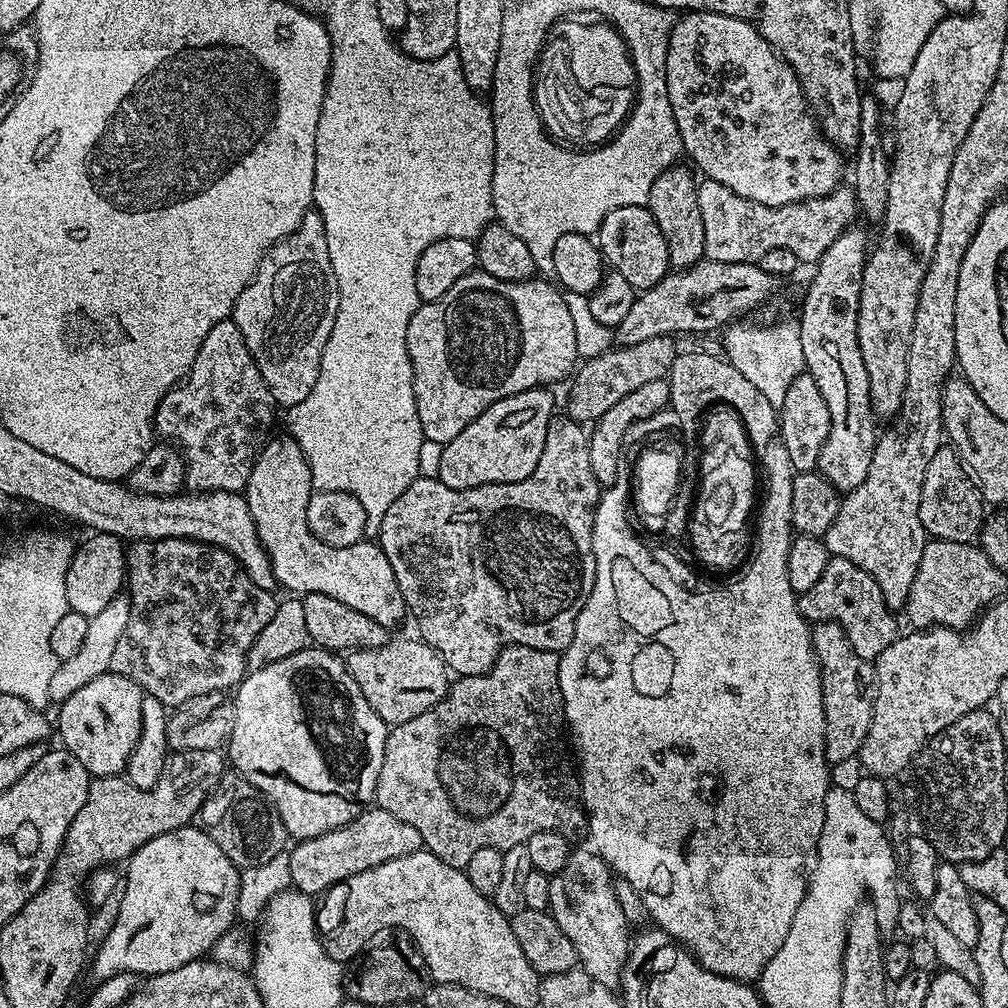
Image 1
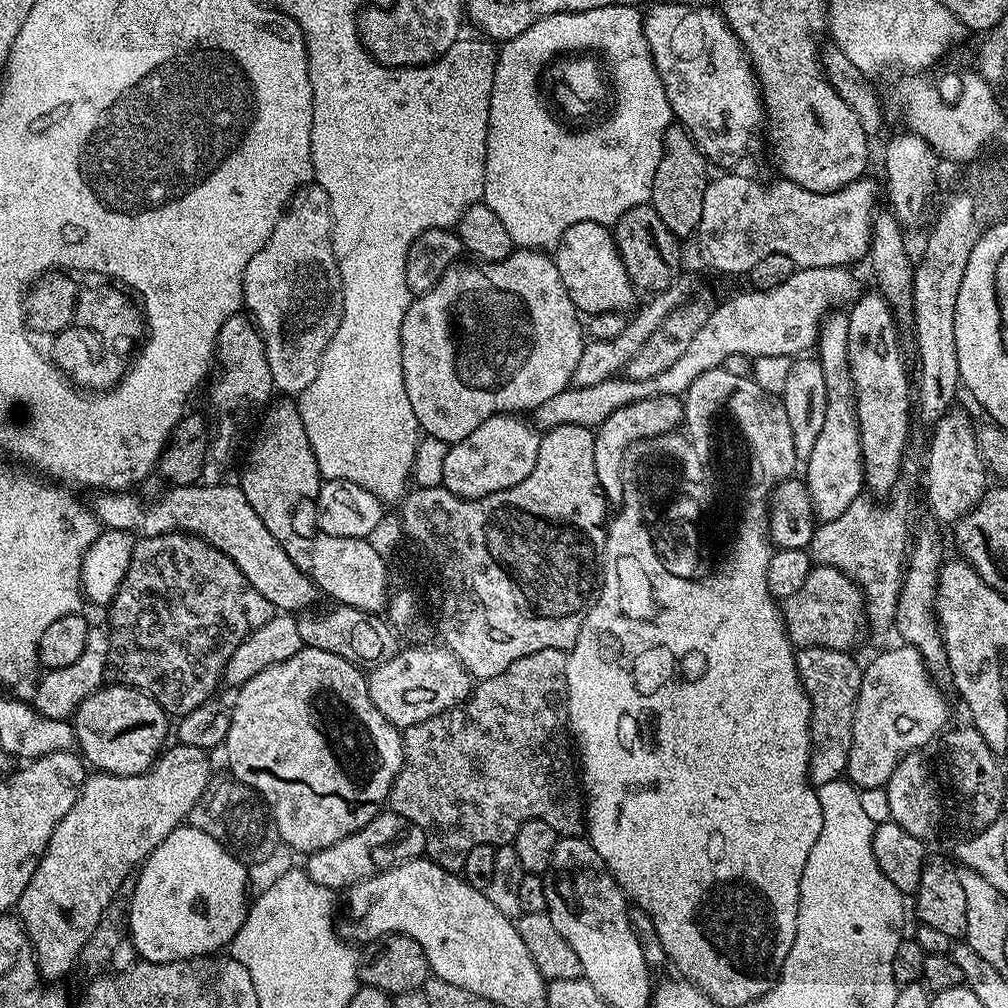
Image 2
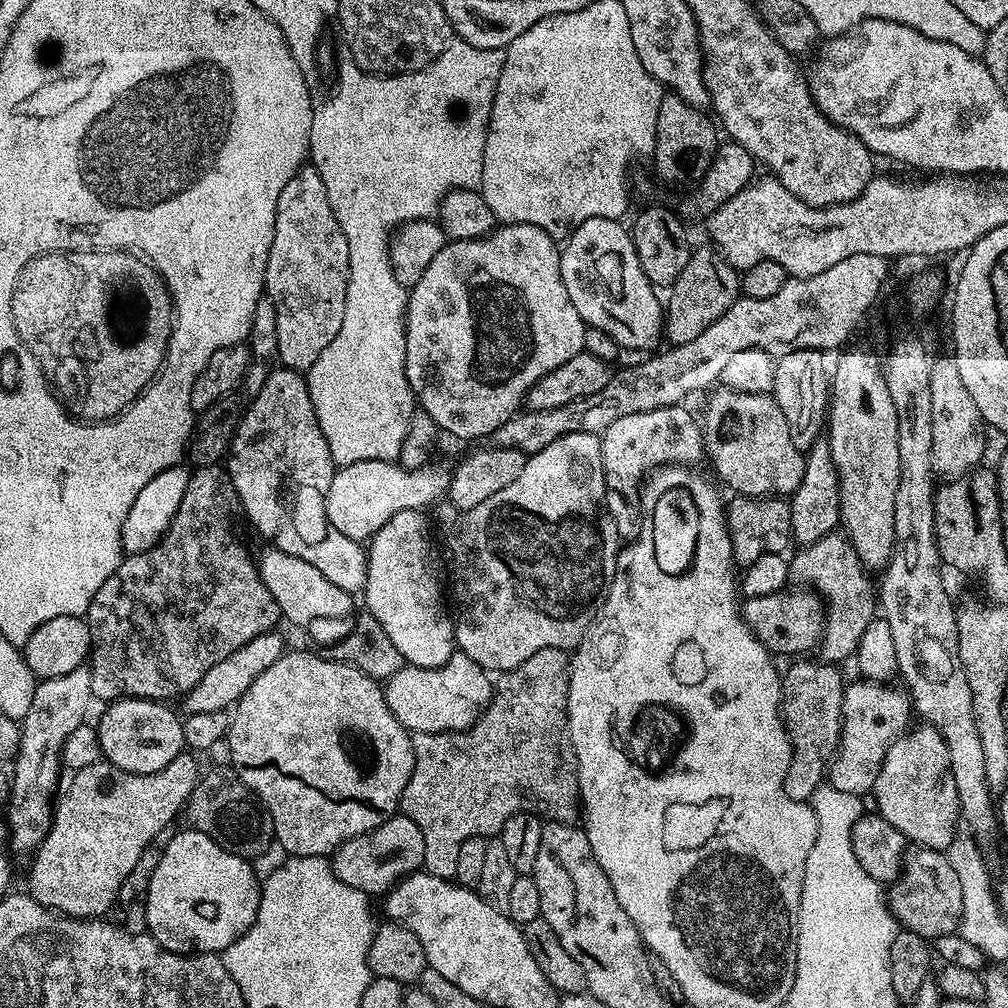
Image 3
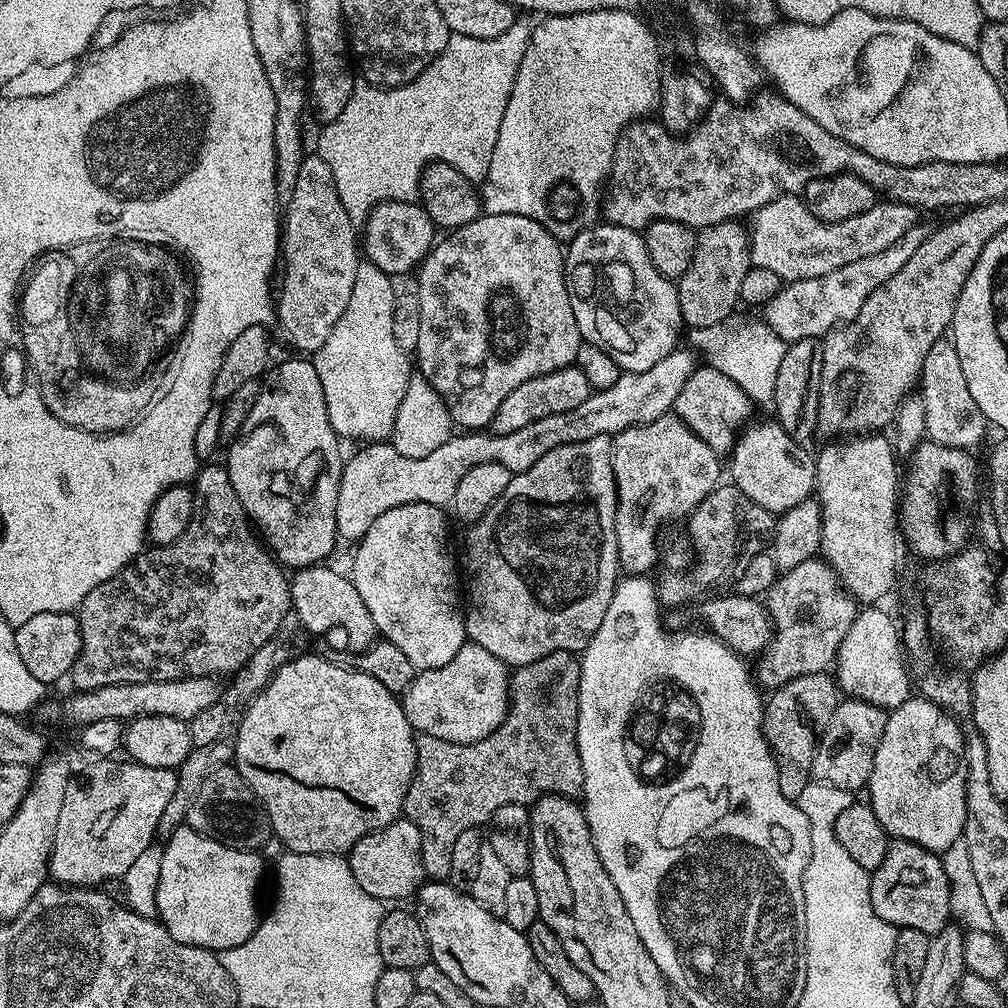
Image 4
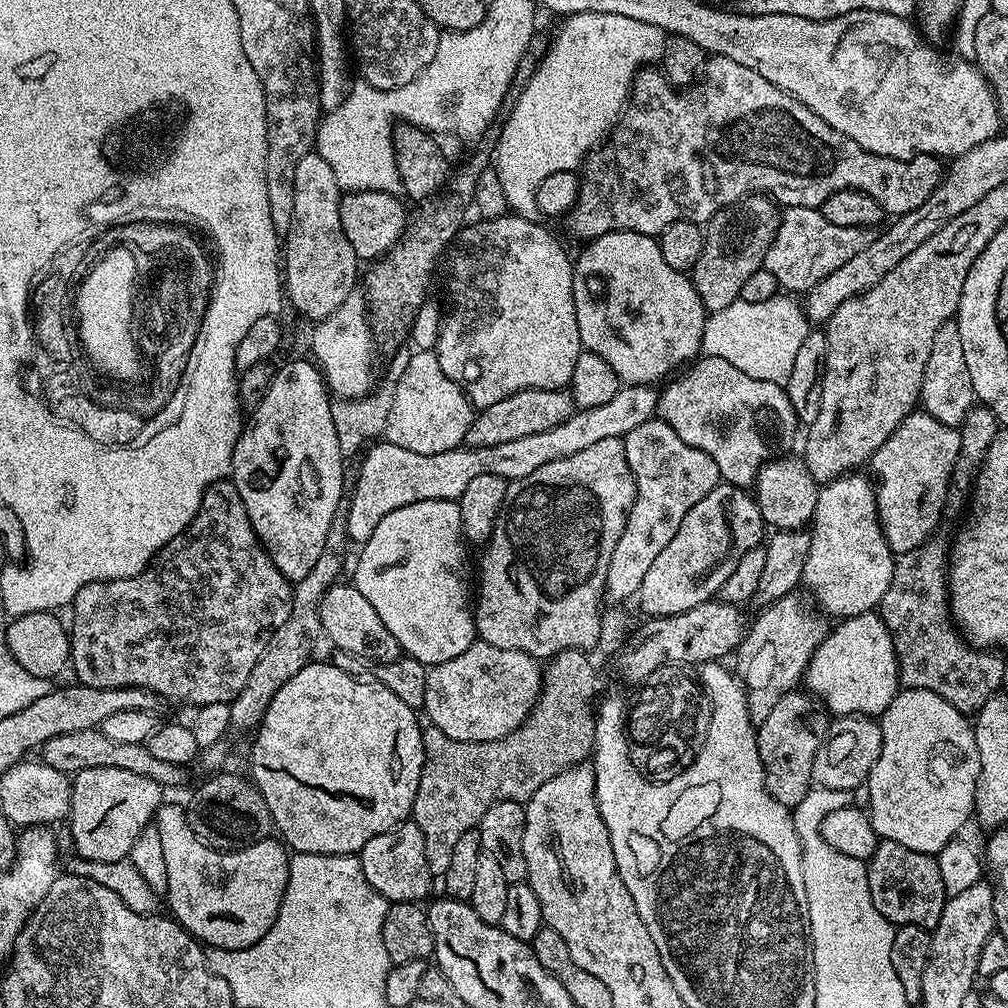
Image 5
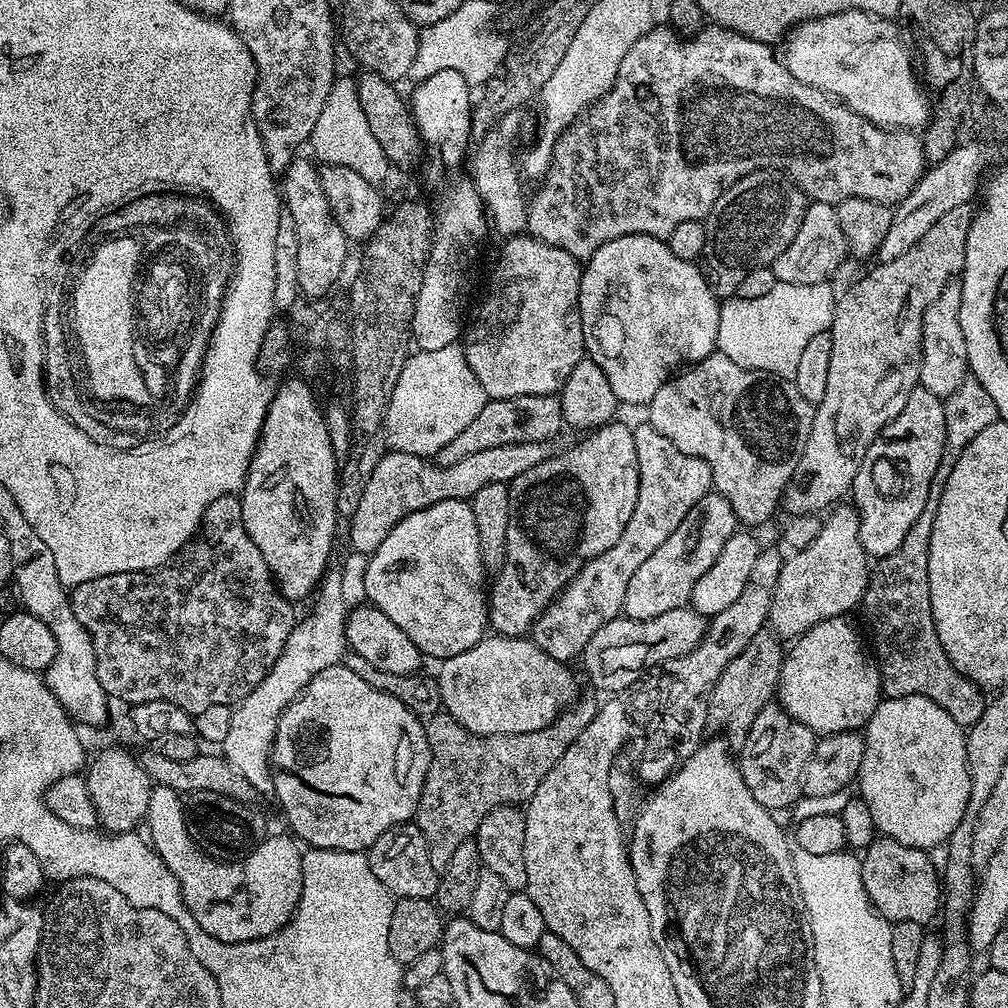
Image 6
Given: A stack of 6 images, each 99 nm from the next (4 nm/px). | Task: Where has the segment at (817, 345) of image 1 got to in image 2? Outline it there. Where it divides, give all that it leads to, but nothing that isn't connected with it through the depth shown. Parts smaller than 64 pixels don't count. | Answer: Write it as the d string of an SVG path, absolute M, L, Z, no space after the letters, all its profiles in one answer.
M836 310L827 317L821 327L818 341L818 359L822 374L826 377L826 418L822 430L814 441L814 450L803 465L802 479L808 486L812 512L817 521L838 518L850 507L850 502L861 499L865 491L864 455L860 445L860 423L856 417L856 391L852 385L850 362L848 361L848 314Z

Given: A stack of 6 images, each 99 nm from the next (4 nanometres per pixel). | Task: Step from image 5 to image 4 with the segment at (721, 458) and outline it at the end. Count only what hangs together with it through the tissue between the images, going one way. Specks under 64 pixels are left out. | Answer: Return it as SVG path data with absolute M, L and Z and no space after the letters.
M698 366L690 374L686 386L682 386L682 394L678 394L674 415L686 422L686 426L690 426L690 430L694 430L694 434L698 434L698 438L702 438L706 446L710 446L710 450L728 454L736 444L736 437L753 419L752 408L754 409L753 400L744 393L742 386L738 386L738 382L726 378L722 370Z

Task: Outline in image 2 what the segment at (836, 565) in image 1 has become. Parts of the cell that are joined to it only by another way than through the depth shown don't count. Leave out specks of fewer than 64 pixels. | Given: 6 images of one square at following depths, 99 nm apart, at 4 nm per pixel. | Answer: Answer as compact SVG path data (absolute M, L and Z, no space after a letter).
M816 564L806 578L806 586L783 597L782 615L788 638L797 649L852 650L860 640L860 631L866 628L866 601L859 586L845 572L834 566Z

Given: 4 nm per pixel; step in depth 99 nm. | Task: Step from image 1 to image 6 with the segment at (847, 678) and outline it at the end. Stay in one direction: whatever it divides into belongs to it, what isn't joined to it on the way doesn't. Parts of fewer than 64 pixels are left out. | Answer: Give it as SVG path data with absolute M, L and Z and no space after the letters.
M773 702L762 706L762 710L758 710L758 718L754 718L754 726L750 726L750 730L744 738L743 748L739 749L738 752L740 773L746 782L746 786L750 786L750 794L754 794L754 802L758 802L769 810L777 810L776 808L791 809L792 805L802 795L800 779L804 773L806 762L810 762L810 758L814 754L817 739L817 733L811 732L806 726L802 726L802 722L795 720L785 708L780 707L779 703Z

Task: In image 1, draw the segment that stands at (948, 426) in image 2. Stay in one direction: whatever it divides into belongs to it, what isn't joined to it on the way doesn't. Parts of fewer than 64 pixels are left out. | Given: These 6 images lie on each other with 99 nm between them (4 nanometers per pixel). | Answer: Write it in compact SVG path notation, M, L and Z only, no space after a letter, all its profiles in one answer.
M941 446L934 458L930 458L930 466L926 466L926 474L922 482L922 498L918 502L918 518L922 518L925 533L934 540L973 543L979 537L986 519L984 496L967 468L964 461L956 455L955 448Z

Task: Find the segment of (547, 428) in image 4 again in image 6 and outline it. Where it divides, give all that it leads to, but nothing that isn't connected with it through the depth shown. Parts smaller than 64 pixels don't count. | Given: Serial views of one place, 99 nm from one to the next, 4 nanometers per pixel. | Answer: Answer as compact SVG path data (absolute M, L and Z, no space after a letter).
M549 441L522 442L521 444L503 444L486 450L478 450L478 454L470 454L470 458L462 458L462 462L454 462L450 466L442 466L431 459L414 454L387 451L374 468L370 482L362 493L362 500L355 511L347 539L352 542L355 551L370 554L382 546L382 538L398 526L406 514L414 514L414 510L422 510L434 506L434 502L443 500L471 501L482 486L490 486L490 482L508 484L518 474L526 474L530 466L538 466L554 454L553 445Z

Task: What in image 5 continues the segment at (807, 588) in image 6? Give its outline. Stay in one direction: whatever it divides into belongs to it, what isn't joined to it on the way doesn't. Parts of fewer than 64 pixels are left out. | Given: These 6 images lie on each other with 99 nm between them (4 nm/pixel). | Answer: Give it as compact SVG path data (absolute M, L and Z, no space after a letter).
M845 474L836 480L827 481L820 488L818 506L812 515L810 554L806 554L802 580L805 585L808 583L809 594L821 604L819 607L829 617L847 618L873 611L879 605L882 594L886 594L896 565L894 554L890 550L878 518L873 481L867 475L860 475L864 474Z

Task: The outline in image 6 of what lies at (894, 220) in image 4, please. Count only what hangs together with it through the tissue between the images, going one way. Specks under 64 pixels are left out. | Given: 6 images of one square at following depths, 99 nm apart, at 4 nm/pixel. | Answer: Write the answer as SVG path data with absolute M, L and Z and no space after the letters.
M812 202L802 218L802 226L798 226L798 234L794 234L794 242L778 254L770 267L782 284L823 284L833 279L831 276L839 270L840 263L849 256L846 234L842 234L833 205Z

